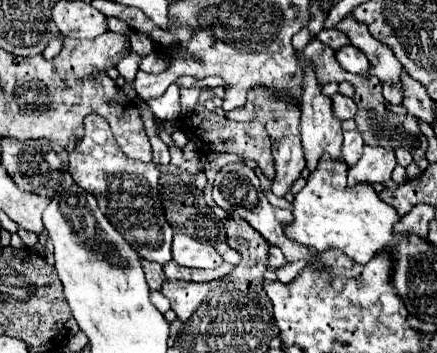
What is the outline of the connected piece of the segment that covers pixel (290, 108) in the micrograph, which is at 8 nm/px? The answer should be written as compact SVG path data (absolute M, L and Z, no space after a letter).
M250 92L248 104L244 108L236 108L226 114L230 120L258 120L266 126L270 138L272 138L272 152L274 152L274 166L276 166L276 178L272 182L272 192L280 198L284 198L300 172L306 168L306 160L302 156L302 142L300 142L300 110L290 98L270 96L270 92Z

